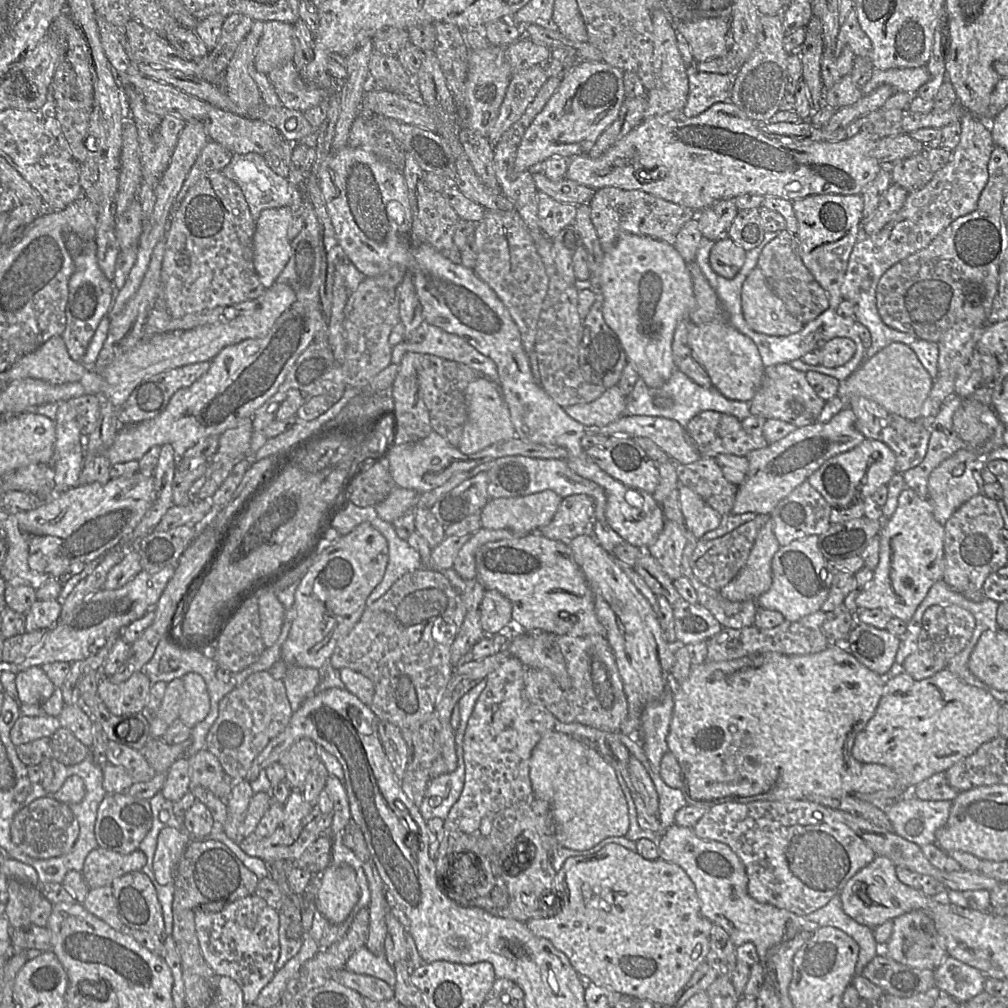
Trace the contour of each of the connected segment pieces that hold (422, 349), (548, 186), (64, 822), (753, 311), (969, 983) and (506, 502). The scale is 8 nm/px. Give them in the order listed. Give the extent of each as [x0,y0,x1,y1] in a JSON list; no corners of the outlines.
[[392,322,498,385],[533,172,596,205],[11,795,79,859],[741,268,804,336],[934,956,987,1003],[481,490,562,536]]

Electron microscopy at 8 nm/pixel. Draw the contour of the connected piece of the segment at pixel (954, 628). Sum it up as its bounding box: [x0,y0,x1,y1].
[902,605,975,680]

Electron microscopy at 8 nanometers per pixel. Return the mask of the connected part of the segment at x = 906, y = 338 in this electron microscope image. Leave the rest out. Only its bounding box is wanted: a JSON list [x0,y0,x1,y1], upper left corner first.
[841,112,995,379]

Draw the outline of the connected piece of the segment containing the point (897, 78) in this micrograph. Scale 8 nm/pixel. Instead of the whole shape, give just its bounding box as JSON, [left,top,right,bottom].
[861,66,931,95]

